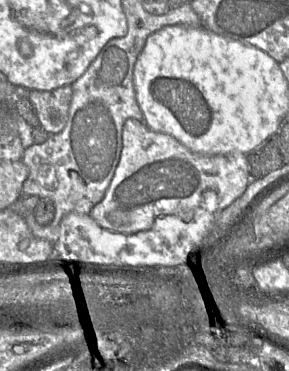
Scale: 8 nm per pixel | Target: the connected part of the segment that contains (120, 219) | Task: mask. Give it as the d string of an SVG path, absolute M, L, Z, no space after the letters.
M129 118L123 125L122 150L114 176L103 199L89 215L103 229L134 234L149 230L159 216L183 214L198 207L218 213L239 198L249 182L244 153L194 153L175 138Z

